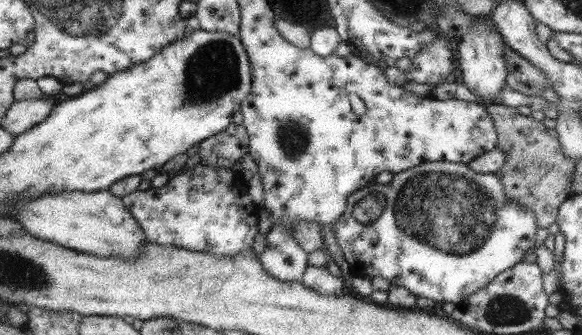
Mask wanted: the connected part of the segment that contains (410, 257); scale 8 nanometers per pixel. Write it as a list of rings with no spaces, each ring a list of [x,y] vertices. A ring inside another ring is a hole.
[[[432,161],[410,167],[392,175],[388,185],[372,183],[348,197],[344,215],[332,225],[338,247],[350,265],[352,277],[374,279],[382,277],[390,285],[402,287],[416,299],[430,299],[432,303],[462,303],[468,295],[488,285],[498,273],[522,263],[524,255],[534,249],[536,217],[524,205],[516,205],[506,197],[502,181],[496,173],[476,173],[468,165]],[[370,193],[382,193],[386,199],[384,213],[368,225],[360,225],[350,215],[354,205]]]

